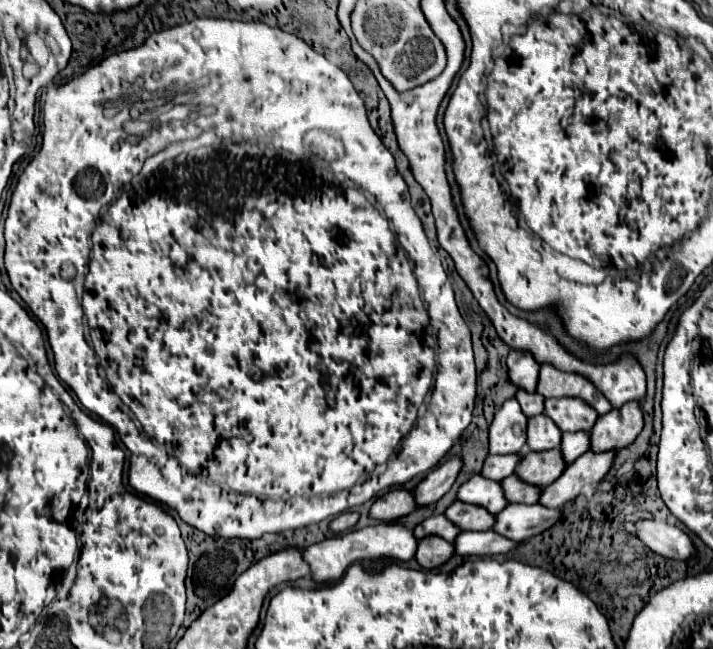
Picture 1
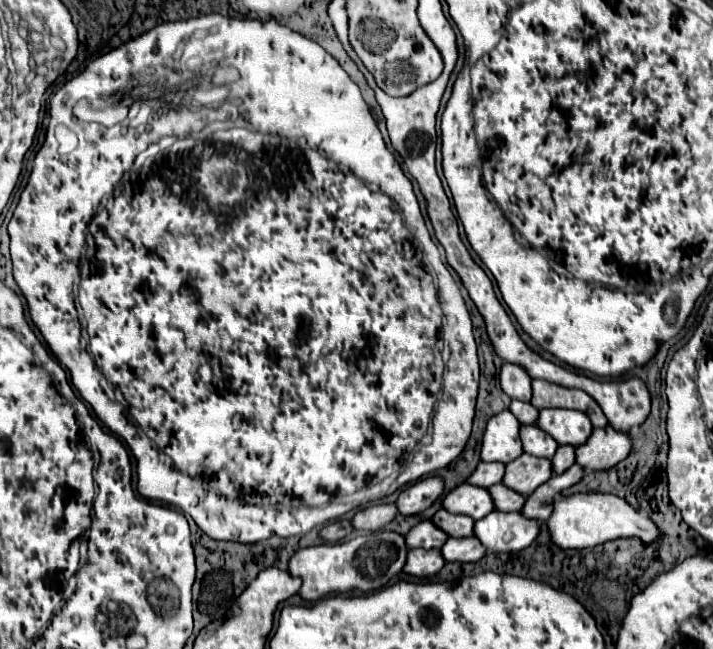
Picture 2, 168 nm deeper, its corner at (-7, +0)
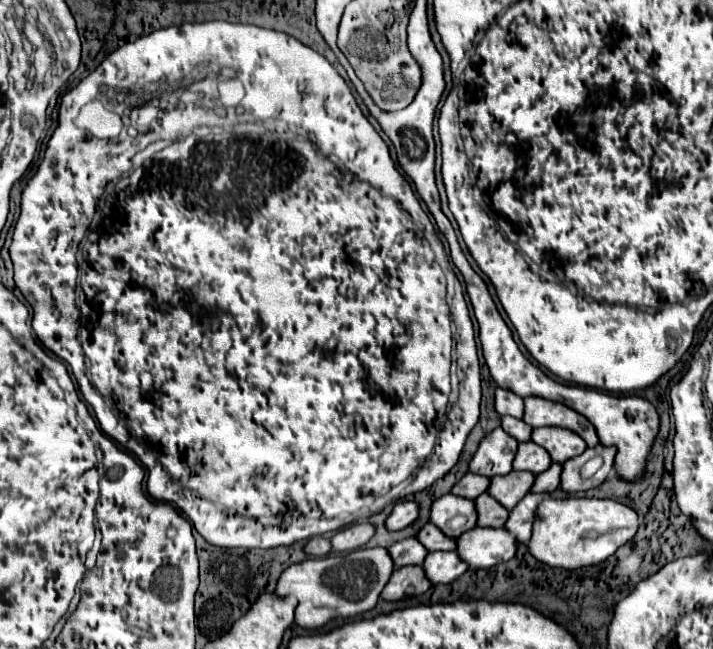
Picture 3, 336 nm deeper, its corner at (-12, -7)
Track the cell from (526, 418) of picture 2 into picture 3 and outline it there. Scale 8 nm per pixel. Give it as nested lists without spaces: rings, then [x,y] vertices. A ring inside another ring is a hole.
[[[502,417],[502,425],[500,425],[508,435],[512,435],[518,443],[522,441],[528,441],[530,439],[530,433],[532,433],[532,427],[524,425],[524,421],[520,419],[514,419],[514,417]]]

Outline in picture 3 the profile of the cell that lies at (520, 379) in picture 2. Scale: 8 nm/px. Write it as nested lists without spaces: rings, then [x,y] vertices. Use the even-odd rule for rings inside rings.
[[[496,389],[494,407],[502,417],[510,415],[510,417],[522,419],[522,415],[524,415],[524,399],[510,393],[510,391],[504,391],[504,389]]]

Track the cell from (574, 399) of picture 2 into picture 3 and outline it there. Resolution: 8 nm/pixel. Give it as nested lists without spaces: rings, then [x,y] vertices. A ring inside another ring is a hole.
[[[528,397],[528,399],[524,399],[524,417],[522,419],[530,427],[570,429],[576,435],[580,435],[588,447],[598,445],[598,435],[596,435],[592,423],[588,423],[586,417],[572,411],[564,403],[556,403],[556,401],[548,401],[548,399],[540,399],[540,397]]]

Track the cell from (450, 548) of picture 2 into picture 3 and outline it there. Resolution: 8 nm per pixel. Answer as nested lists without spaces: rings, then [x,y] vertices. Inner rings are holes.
[[[440,551],[440,553],[428,553],[428,557],[422,563],[422,569],[428,581],[432,581],[432,585],[438,583],[446,585],[458,579],[468,569],[468,565],[454,551]]]

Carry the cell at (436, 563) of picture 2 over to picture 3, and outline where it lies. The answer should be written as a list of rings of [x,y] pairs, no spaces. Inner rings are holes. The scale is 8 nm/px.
[[[408,565],[394,569],[388,585],[382,591],[384,601],[400,601],[402,597],[414,597],[422,595],[430,589],[430,581],[426,579],[420,565]]]

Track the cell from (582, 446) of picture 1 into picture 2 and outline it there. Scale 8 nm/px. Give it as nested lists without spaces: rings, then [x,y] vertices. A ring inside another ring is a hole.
[[[559,446],[553,456],[555,474],[563,474],[573,464],[575,464],[575,446]]]

